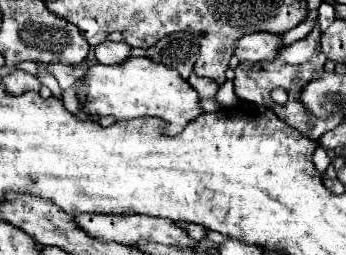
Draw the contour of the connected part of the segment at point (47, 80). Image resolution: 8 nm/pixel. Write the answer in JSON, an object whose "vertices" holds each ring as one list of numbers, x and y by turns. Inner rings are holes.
{"vertices":[[40,70,40,76,38,76,38,80,40,80,44,86,48,86,48,88,52,90,52,94,54,94,54,96,62,98,62,90,60,90,60,86,58,86,58,82,56,82,56,78,54,78,52,74,48,74,48,72]]}

